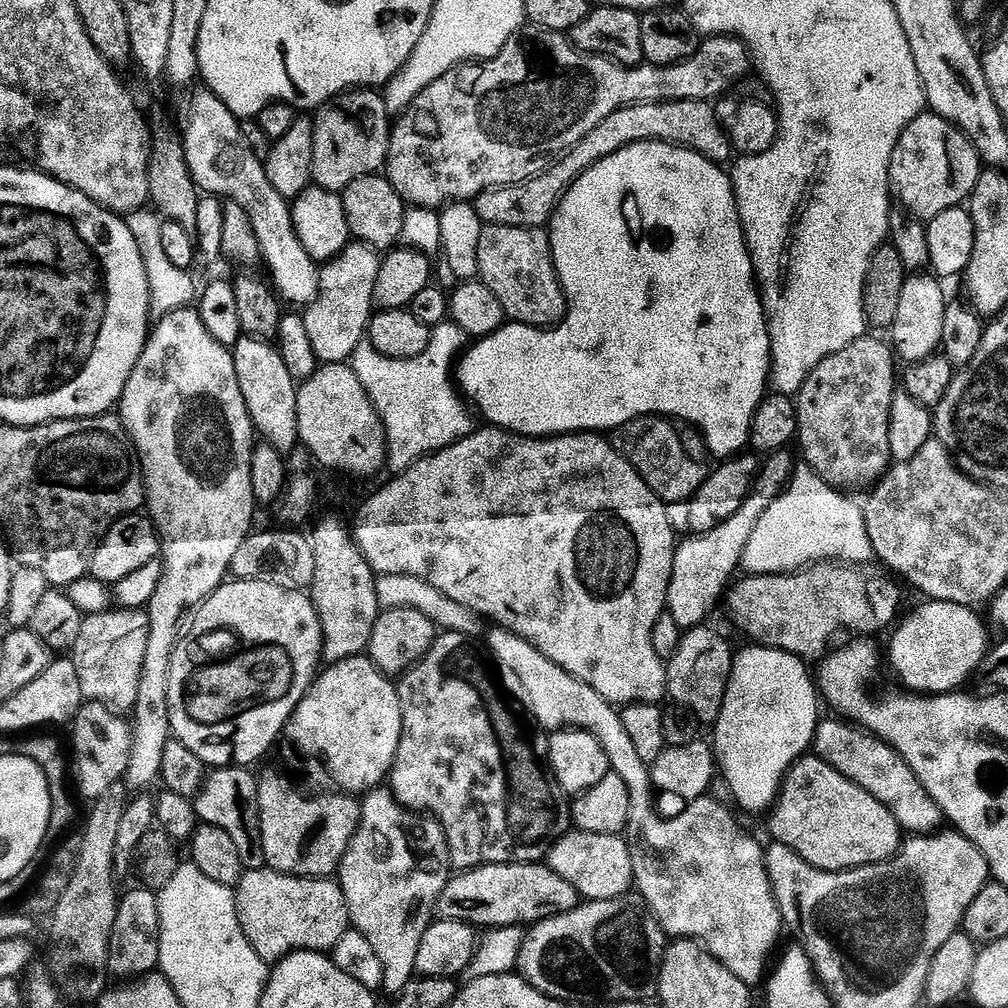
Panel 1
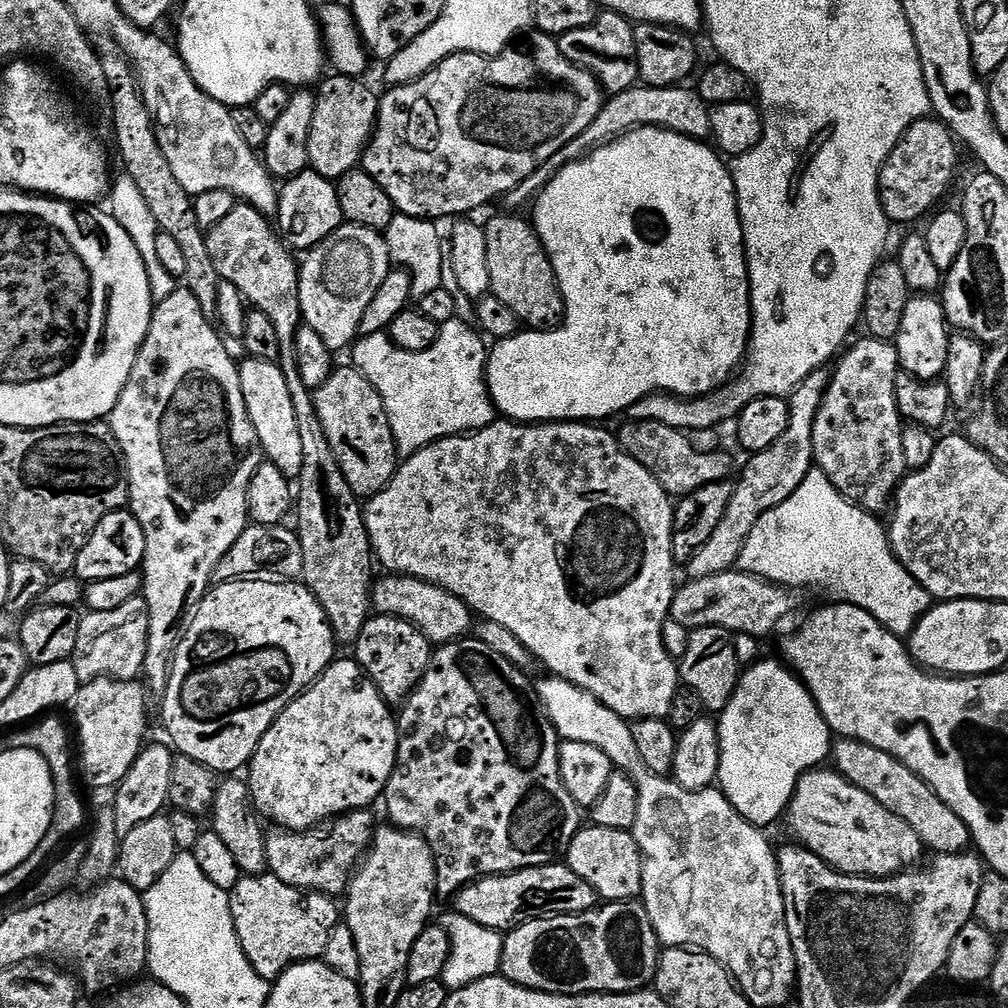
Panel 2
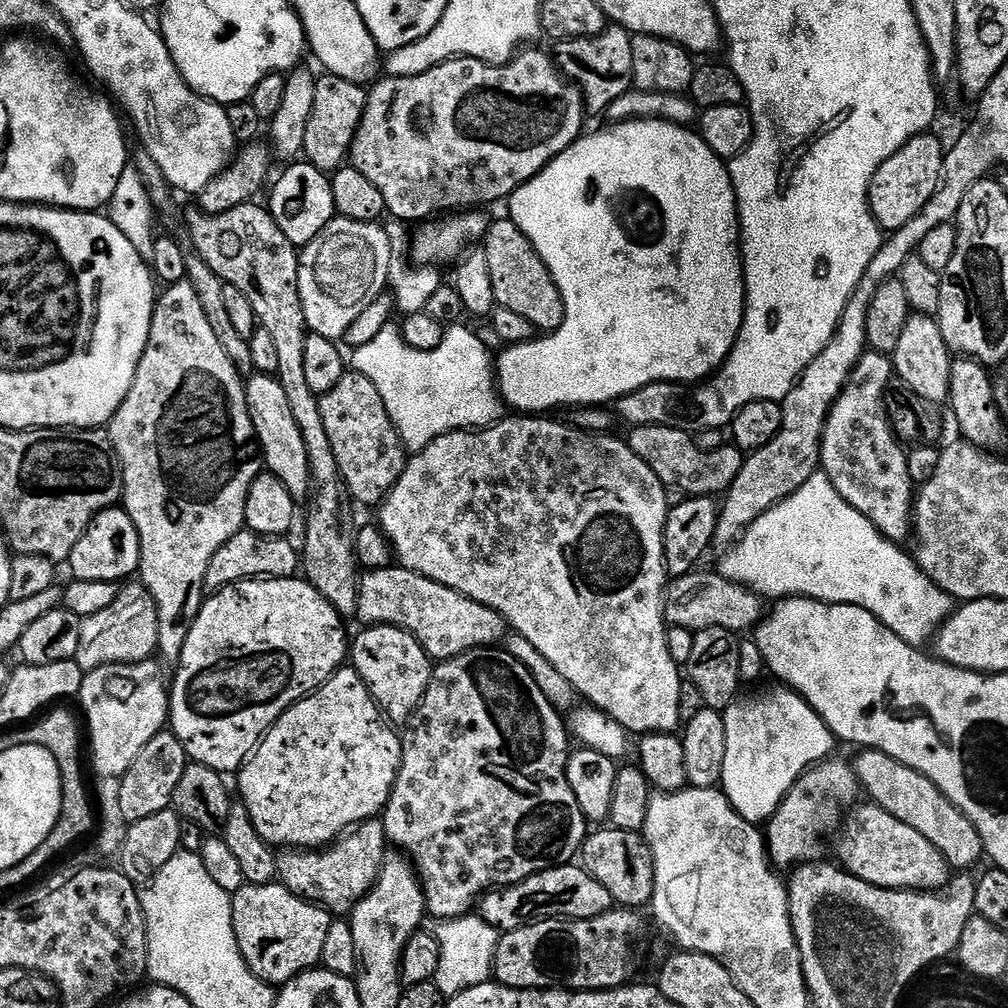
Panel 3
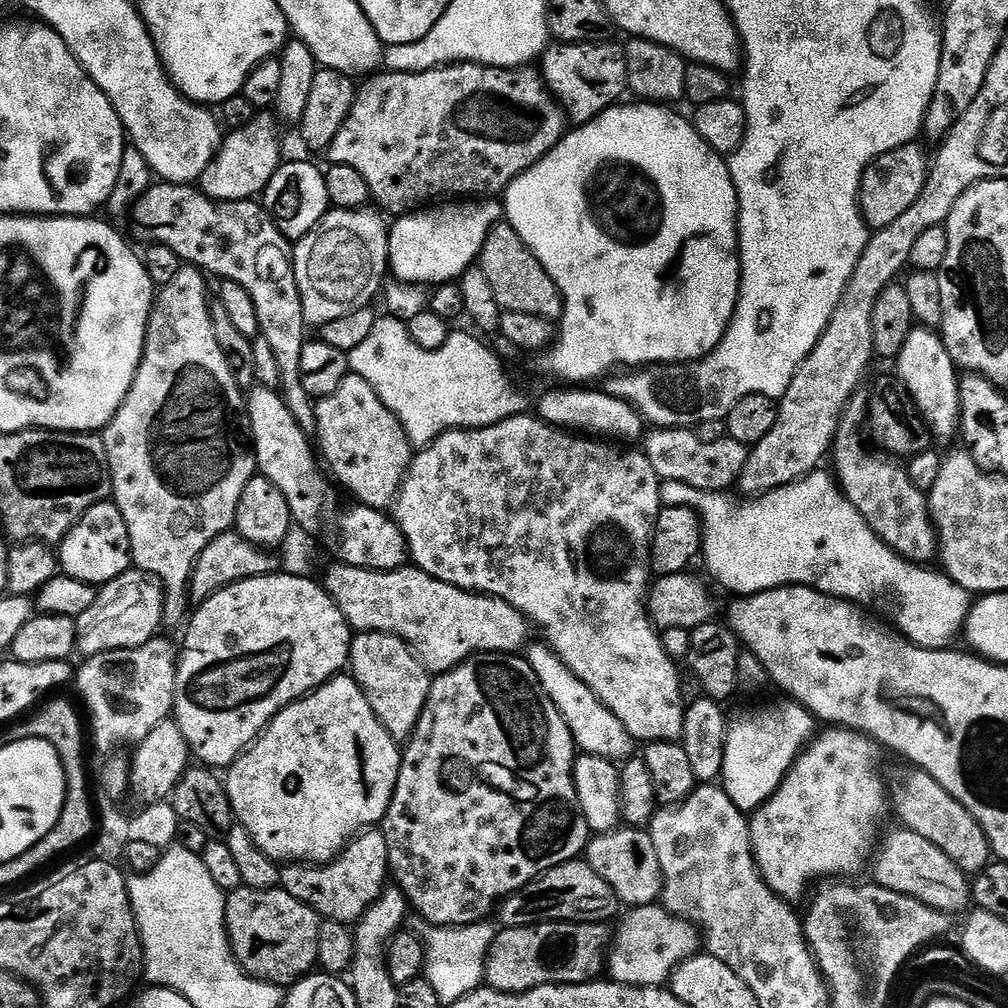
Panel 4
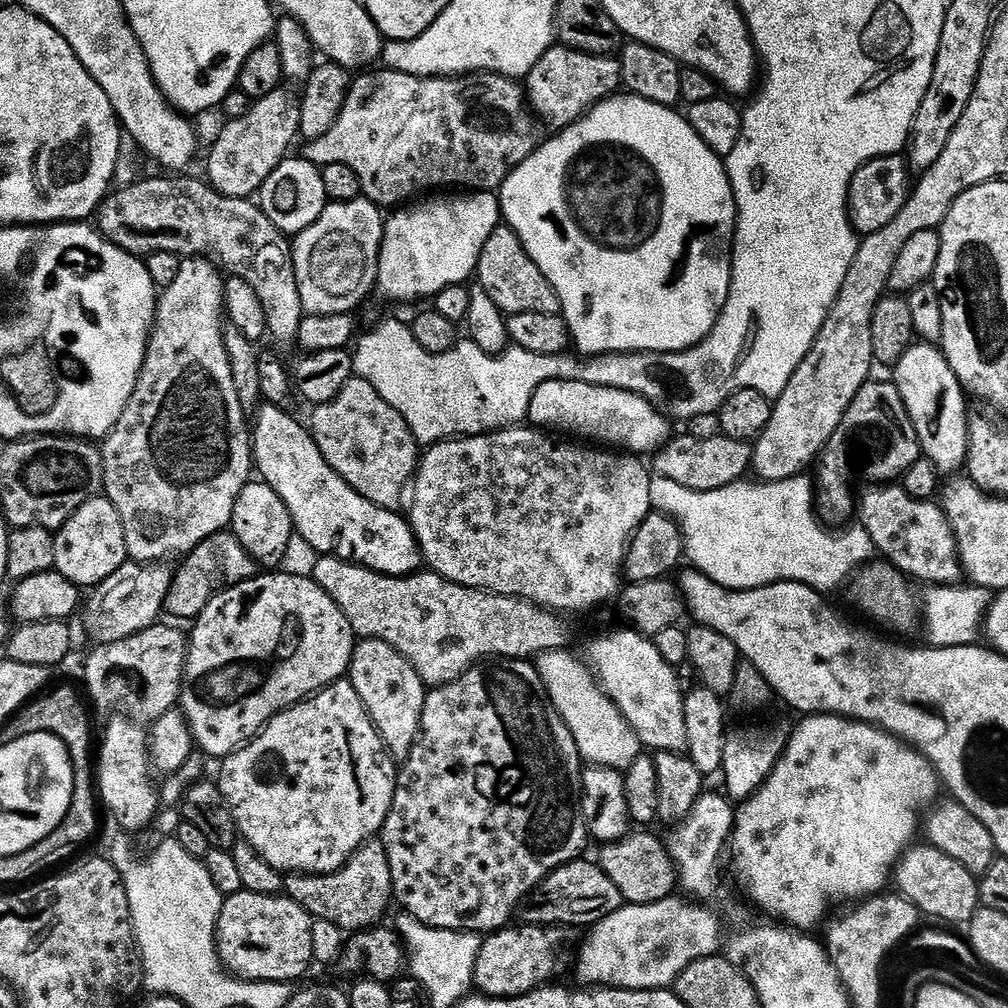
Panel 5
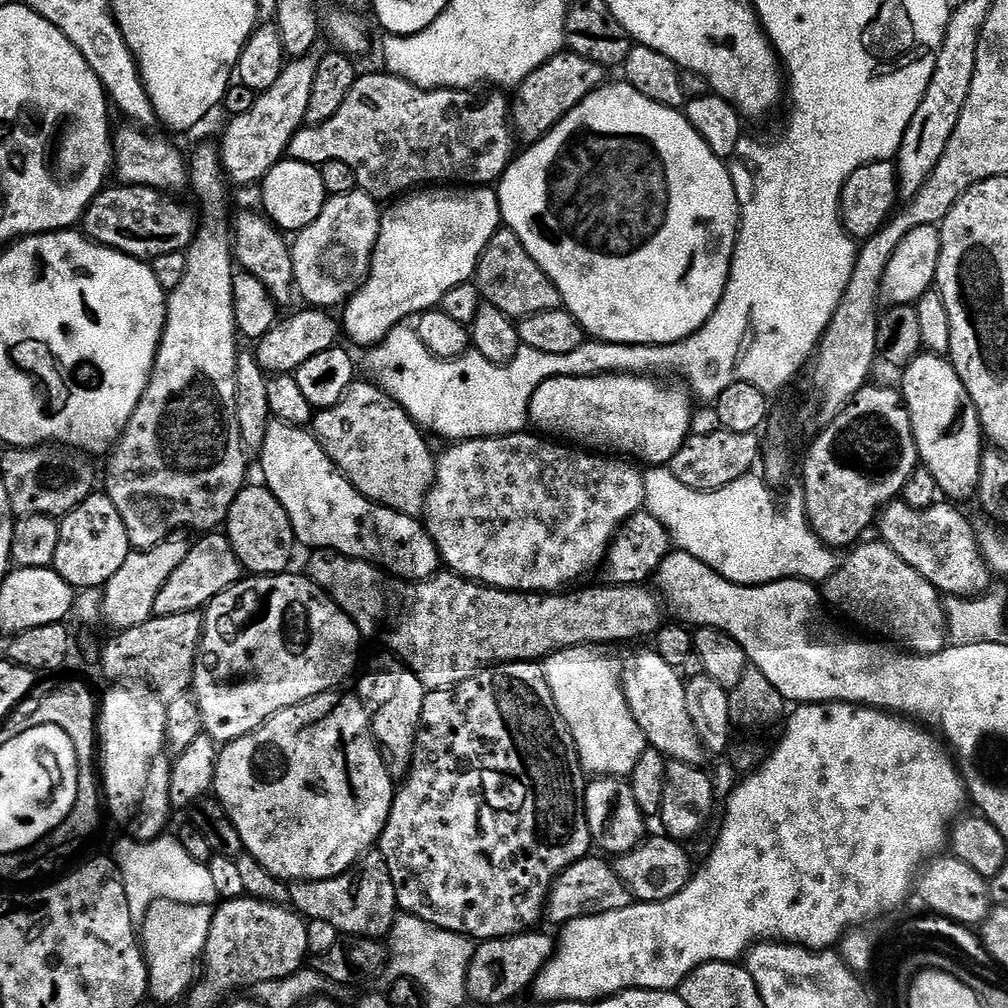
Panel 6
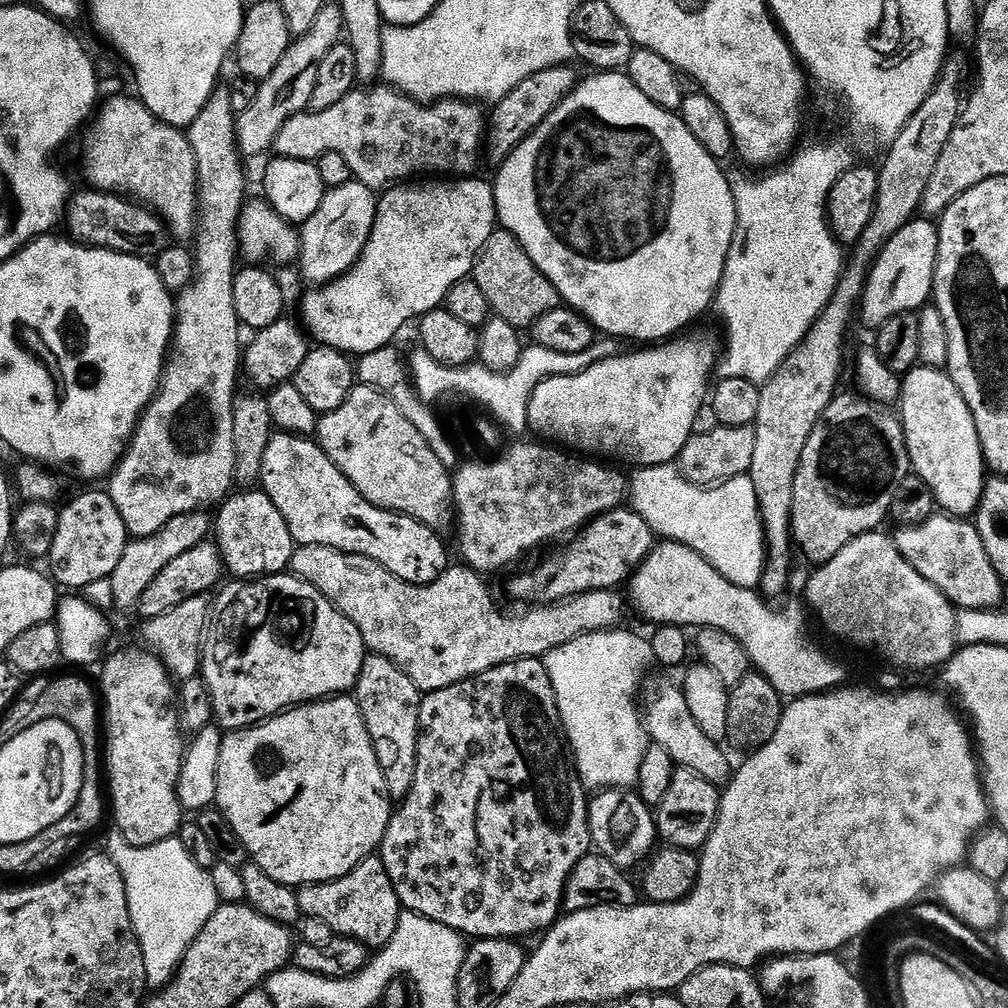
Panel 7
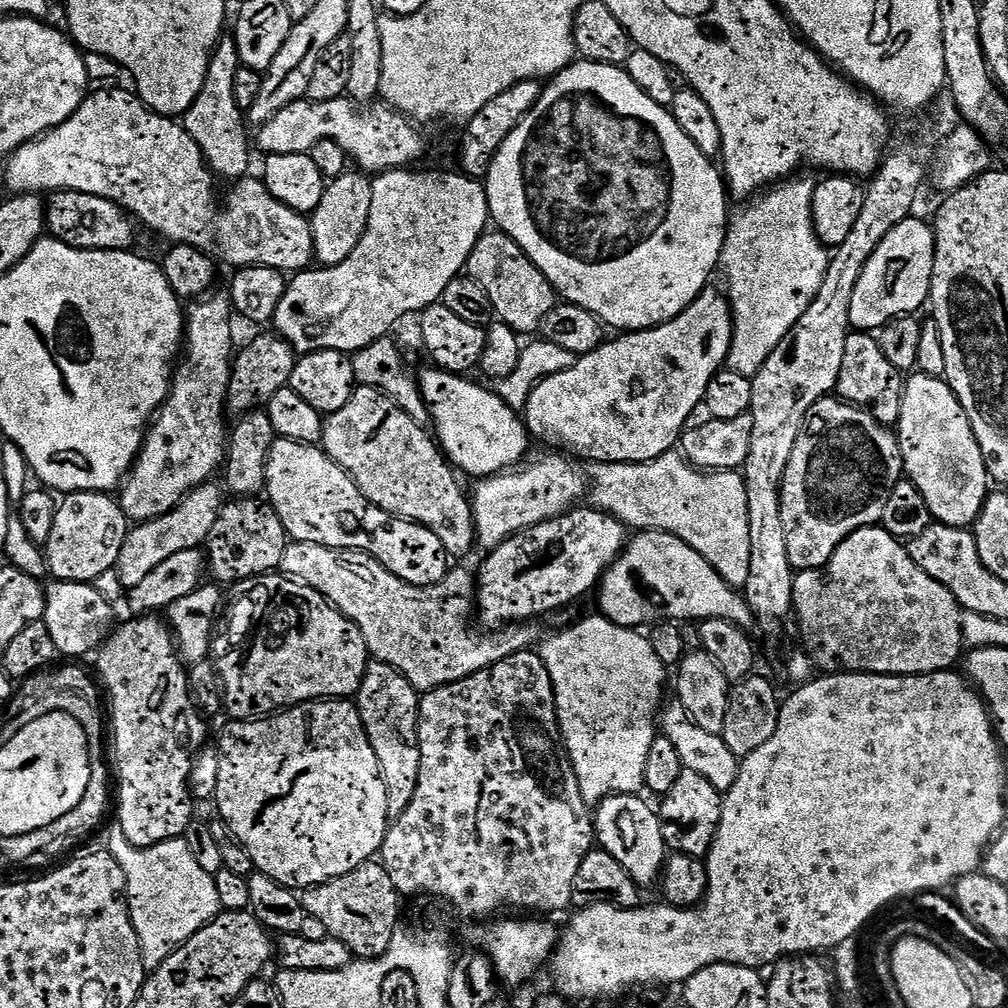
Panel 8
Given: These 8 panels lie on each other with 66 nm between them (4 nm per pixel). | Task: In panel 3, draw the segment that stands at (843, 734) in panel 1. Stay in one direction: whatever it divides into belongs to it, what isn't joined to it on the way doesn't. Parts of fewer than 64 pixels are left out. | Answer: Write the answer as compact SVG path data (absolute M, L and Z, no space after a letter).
M860 750L857 753L856 760L854 759L856 779L859 787L863 791L865 788L872 795L869 796L871 803L877 804L879 808L890 814L894 814L894 818L898 818L898 822L906 822L906 826L914 826L914 830L918 830L918 834L922 834L922 838L926 838L926 842L930 842L930 846L934 846L947 858L953 869L972 870L968 868L974 867L980 859L982 861L985 859L984 843L974 826L974 822L970 822L970 818L966 818L966 814L962 814L962 810L958 810L958 806L951 804L938 790L938 786L934 786L934 782L930 782L930 778L926 778L922 774L918 774L918 770L890 758L890 754L885 752Z

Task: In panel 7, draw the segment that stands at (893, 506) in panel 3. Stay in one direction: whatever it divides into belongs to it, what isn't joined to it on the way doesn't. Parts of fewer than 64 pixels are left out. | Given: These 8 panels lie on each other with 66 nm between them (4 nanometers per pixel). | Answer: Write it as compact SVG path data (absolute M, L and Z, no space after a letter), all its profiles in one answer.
M937 514L921 524L906 524L895 529L894 539L902 558L926 578L934 582L957 609L999 609L1002 585L971 519Z

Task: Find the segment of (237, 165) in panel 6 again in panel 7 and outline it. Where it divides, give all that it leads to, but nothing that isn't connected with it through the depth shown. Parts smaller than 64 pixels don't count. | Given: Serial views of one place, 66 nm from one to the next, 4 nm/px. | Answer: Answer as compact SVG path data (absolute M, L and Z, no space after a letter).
M325 3L318 14L314 26L306 30L306 34L293 39L291 46L282 54L282 62L270 78L259 81L257 98L253 105L236 118L236 137L241 157L264 156L272 152L272 144L278 138L278 132L290 118L308 108L310 97L314 95L314 86L318 83L318 66L322 66L322 58L330 54L335 44L341 43L345 35L344 16L340 12L339 3Z

